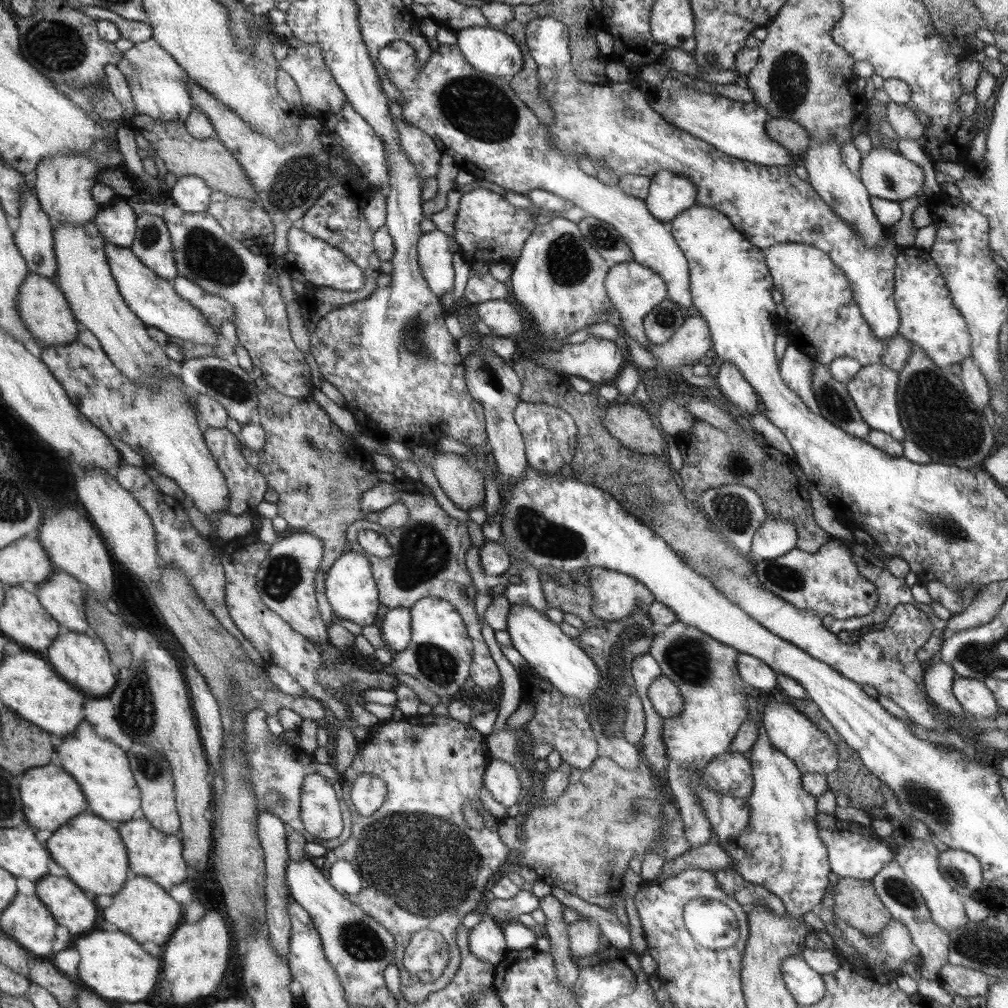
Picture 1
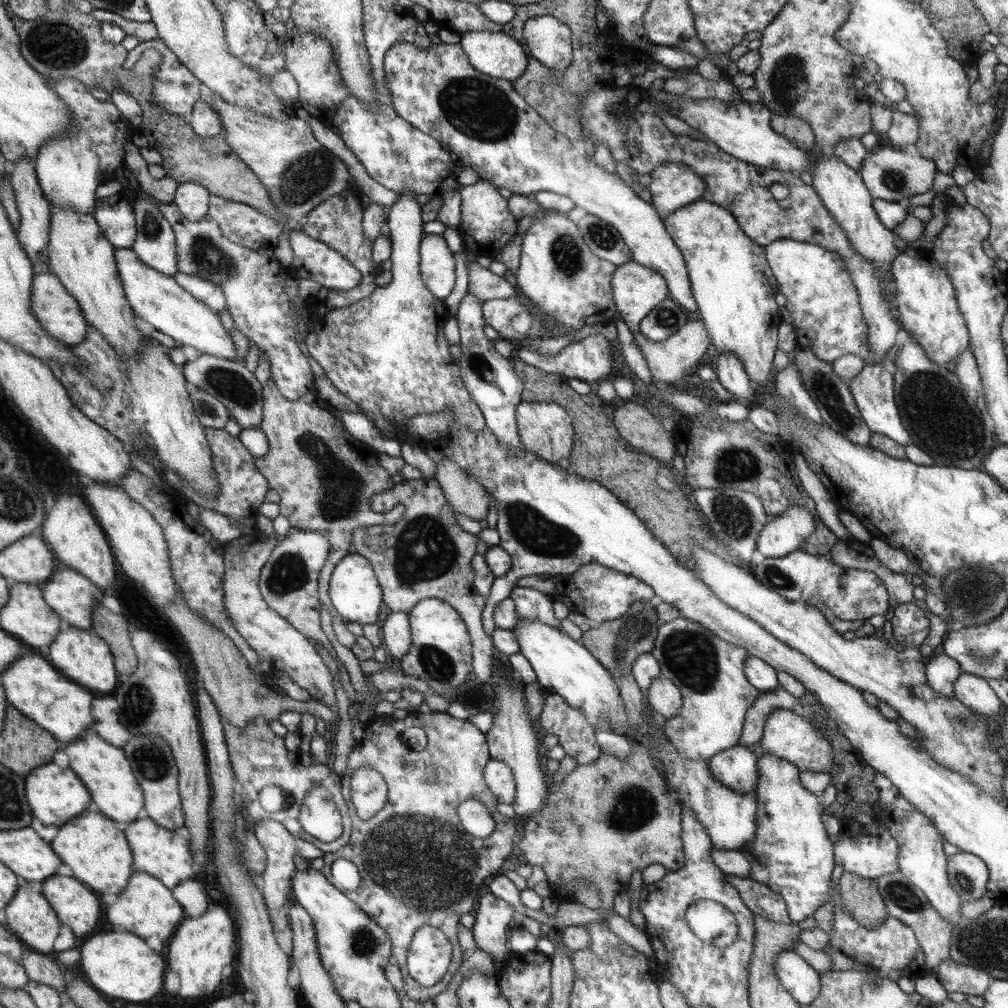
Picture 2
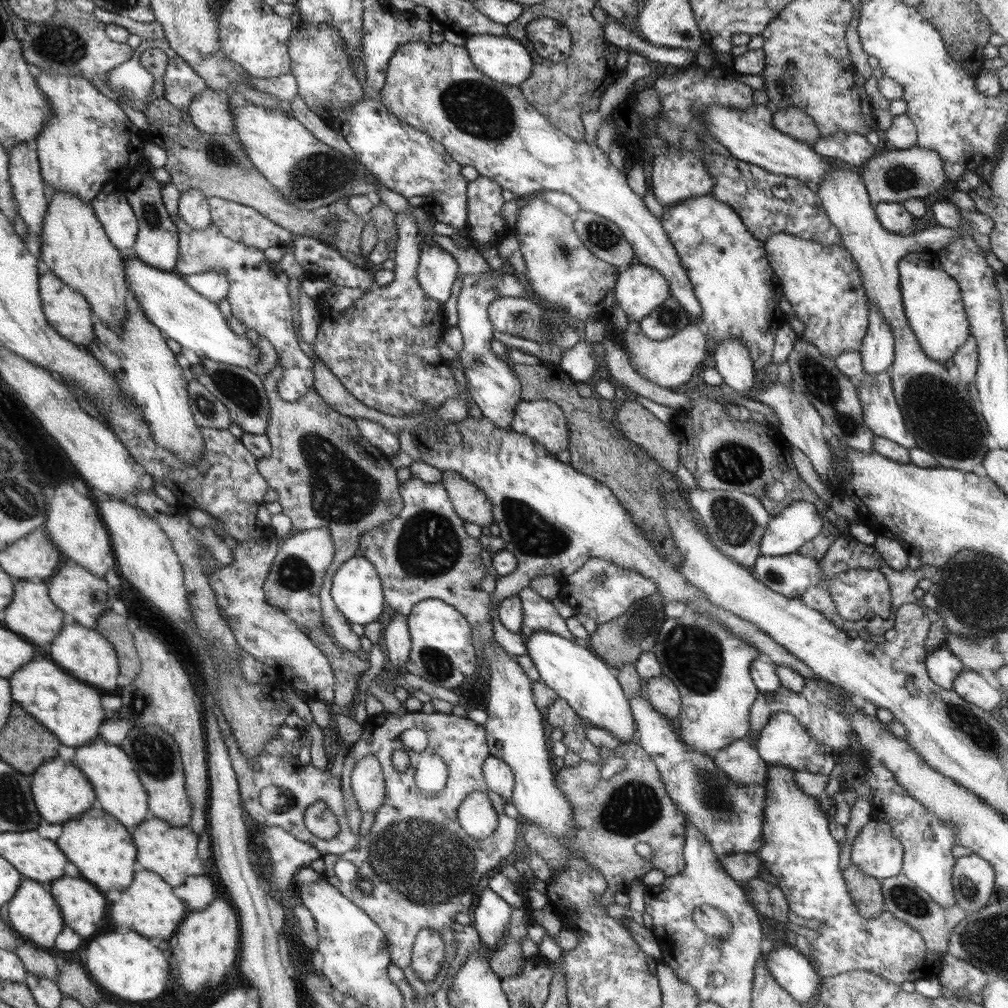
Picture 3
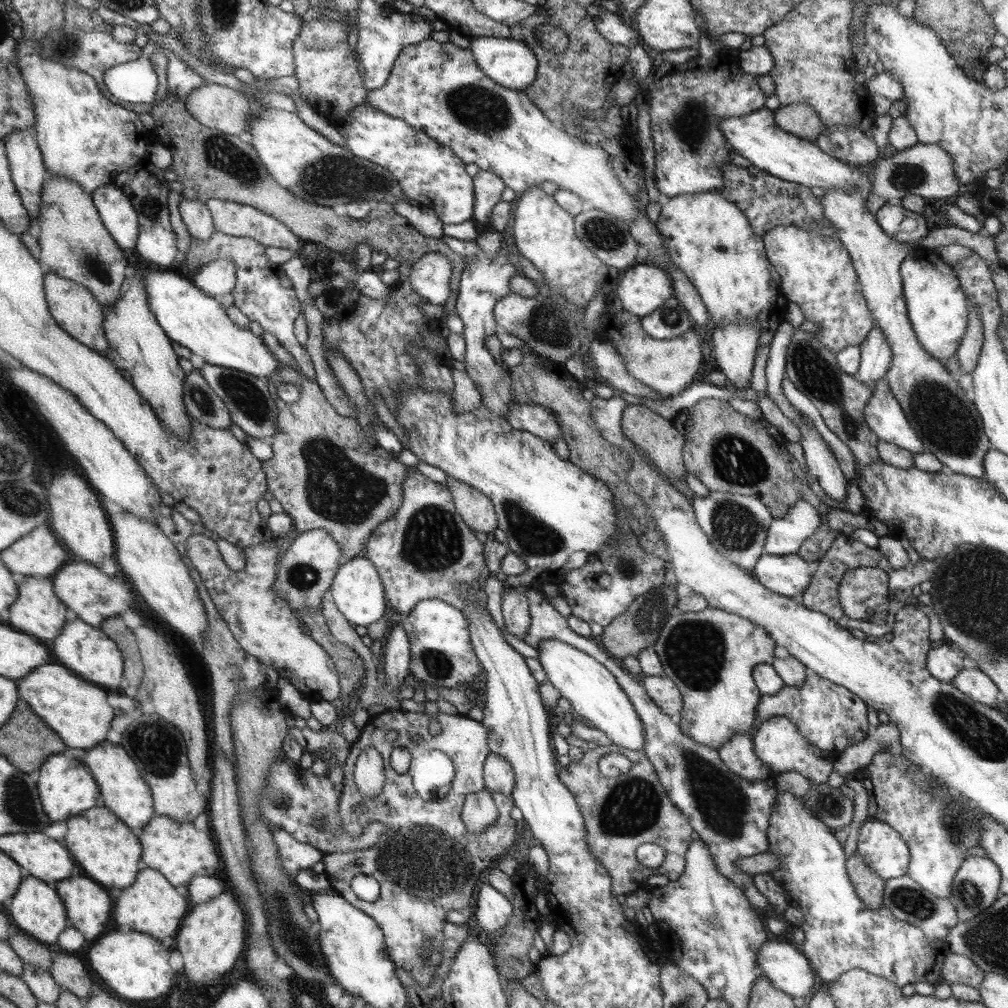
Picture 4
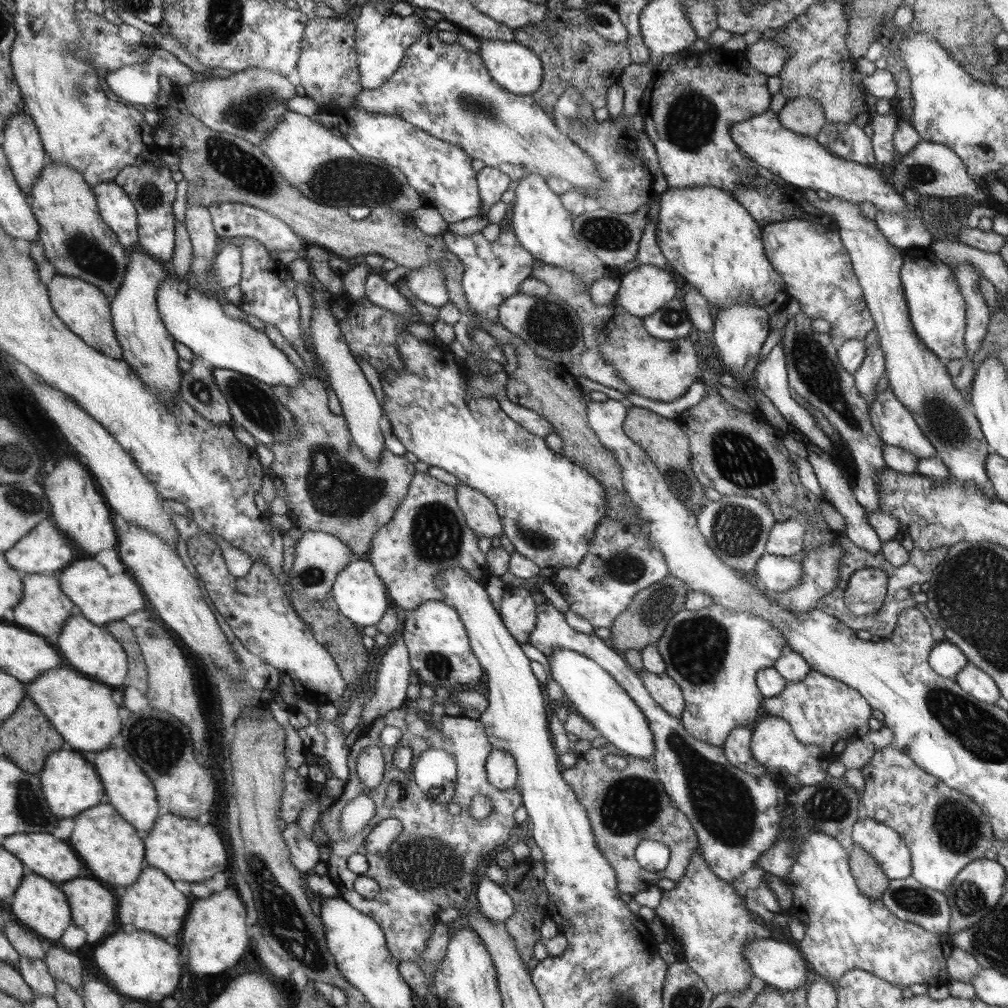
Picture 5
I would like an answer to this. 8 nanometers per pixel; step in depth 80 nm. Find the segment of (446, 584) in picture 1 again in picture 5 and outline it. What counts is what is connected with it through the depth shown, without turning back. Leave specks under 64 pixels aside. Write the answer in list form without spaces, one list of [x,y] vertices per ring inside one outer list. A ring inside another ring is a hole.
[[[416,471],[411,480],[407,498],[400,504],[395,517],[391,523],[376,532],[375,538],[371,541],[372,552],[368,552],[368,560],[375,565],[376,573],[387,585],[388,596],[392,597],[396,606],[412,611],[429,600],[443,601],[447,596],[437,587],[436,576],[442,569],[448,569],[448,567],[460,567],[482,584],[490,578],[490,572],[486,568],[486,558],[478,548],[478,536],[470,530],[470,526],[466,526],[467,518],[460,509],[458,498],[459,494],[456,493],[454,486],[441,482],[428,472]]]

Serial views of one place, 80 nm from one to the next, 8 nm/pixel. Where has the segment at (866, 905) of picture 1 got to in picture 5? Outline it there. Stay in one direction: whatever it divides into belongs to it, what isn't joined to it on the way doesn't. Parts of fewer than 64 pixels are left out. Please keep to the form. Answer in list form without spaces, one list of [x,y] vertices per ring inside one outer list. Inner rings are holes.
[[[854,844],[850,848],[850,867],[860,892],[870,900],[880,901],[891,880],[884,874],[876,859],[861,846]]]

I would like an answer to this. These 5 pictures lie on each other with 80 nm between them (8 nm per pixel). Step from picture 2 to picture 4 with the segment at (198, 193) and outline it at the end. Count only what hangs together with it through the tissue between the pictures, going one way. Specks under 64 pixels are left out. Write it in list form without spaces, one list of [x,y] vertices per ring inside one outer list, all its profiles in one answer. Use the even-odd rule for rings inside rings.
[[[183,197],[179,202],[179,213],[190,234],[201,243],[210,240],[215,232],[214,217],[205,202]]]

